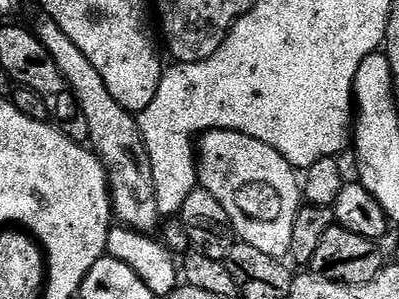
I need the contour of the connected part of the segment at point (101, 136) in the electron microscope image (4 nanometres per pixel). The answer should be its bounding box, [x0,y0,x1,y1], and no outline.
[35,16,163,233]

